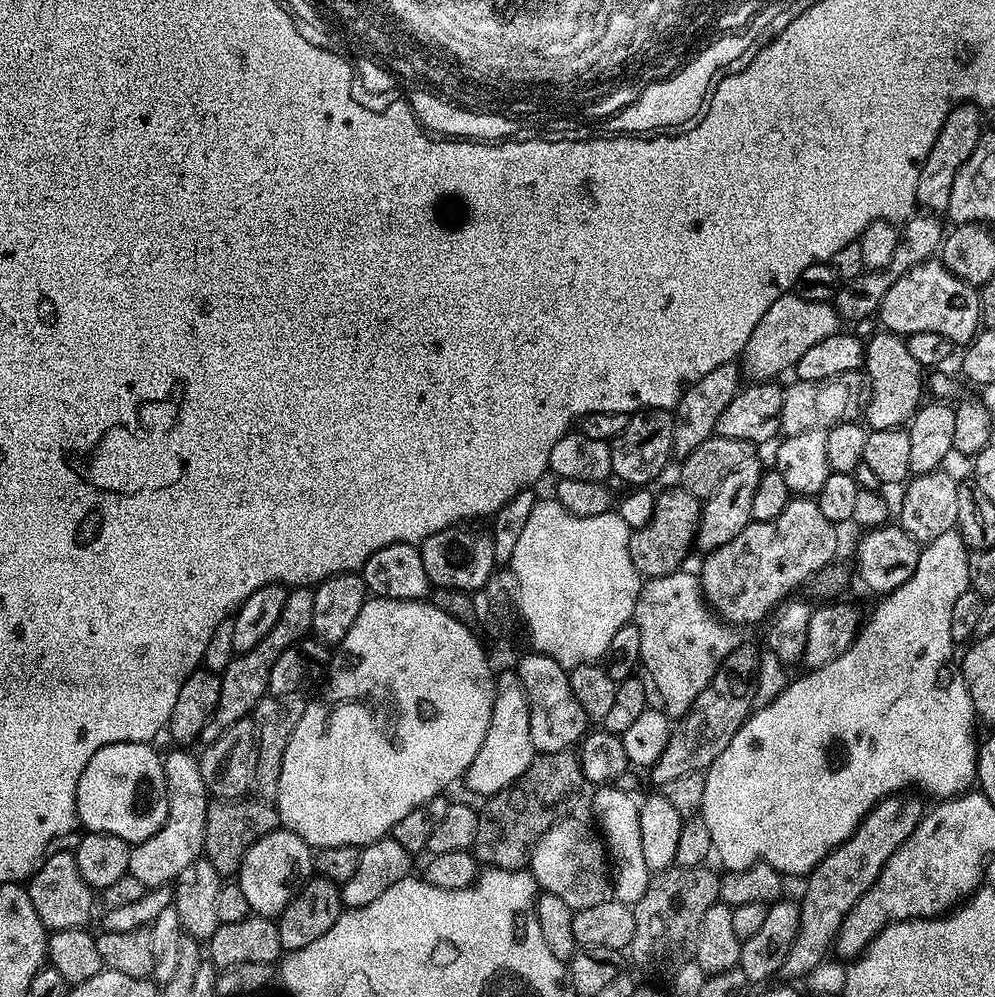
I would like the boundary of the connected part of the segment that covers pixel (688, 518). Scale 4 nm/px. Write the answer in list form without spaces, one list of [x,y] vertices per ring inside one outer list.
[[[679,486],[668,488],[664,493],[661,491],[657,495],[650,522],[635,529],[628,538],[630,562],[634,562],[634,570],[641,578],[658,579],[681,571],[683,564],[680,563],[687,558],[688,551],[693,551],[694,548],[696,531],[700,525],[701,507],[702,501]]]

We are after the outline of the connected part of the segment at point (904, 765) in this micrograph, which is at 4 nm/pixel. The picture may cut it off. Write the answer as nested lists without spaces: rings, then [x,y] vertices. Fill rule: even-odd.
[[[953,530],[942,534],[942,538],[934,538],[929,544],[923,545],[918,558],[918,566],[910,578],[898,590],[887,593],[884,600],[872,612],[872,617],[863,621],[862,627],[856,633],[851,648],[846,650],[834,662],[824,664],[820,668],[805,671],[800,676],[788,682],[785,688],[772,702],[764,707],[757,707],[749,716],[748,721],[740,727],[738,734],[730,738],[730,746],[718,754],[718,758],[706,770],[706,794],[702,815],[706,822],[706,830],[710,830],[712,851],[715,859],[720,859],[727,871],[746,870],[755,864],[768,864],[785,877],[807,877],[834,849],[846,838],[854,834],[856,827],[876,803],[883,800],[886,794],[900,794],[913,784],[921,793],[929,792],[932,798],[955,798],[961,792],[969,791],[976,778],[976,754],[978,751],[978,736],[972,733],[972,727],[978,724],[974,706],[970,702],[970,694],[964,685],[963,676],[957,674],[948,665],[954,645],[950,638],[950,610],[954,610],[954,602],[958,602],[958,594],[969,591],[968,586],[968,554],[960,540],[959,532]]]

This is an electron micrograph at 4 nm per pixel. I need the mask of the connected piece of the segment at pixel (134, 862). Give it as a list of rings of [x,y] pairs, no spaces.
[[[176,750],[163,757],[168,791],[168,813],[166,822],[158,834],[146,838],[140,844],[131,845],[128,875],[138,878],[145,889],[163,888],[179,881],[180,875],[195,860],[201,859],[206,834],[206,810],[210,803],[208,787],[202,782],[200,761],[188,750]]]

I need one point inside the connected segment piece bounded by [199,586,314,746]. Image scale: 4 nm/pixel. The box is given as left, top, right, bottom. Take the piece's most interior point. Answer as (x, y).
(243, 683)

